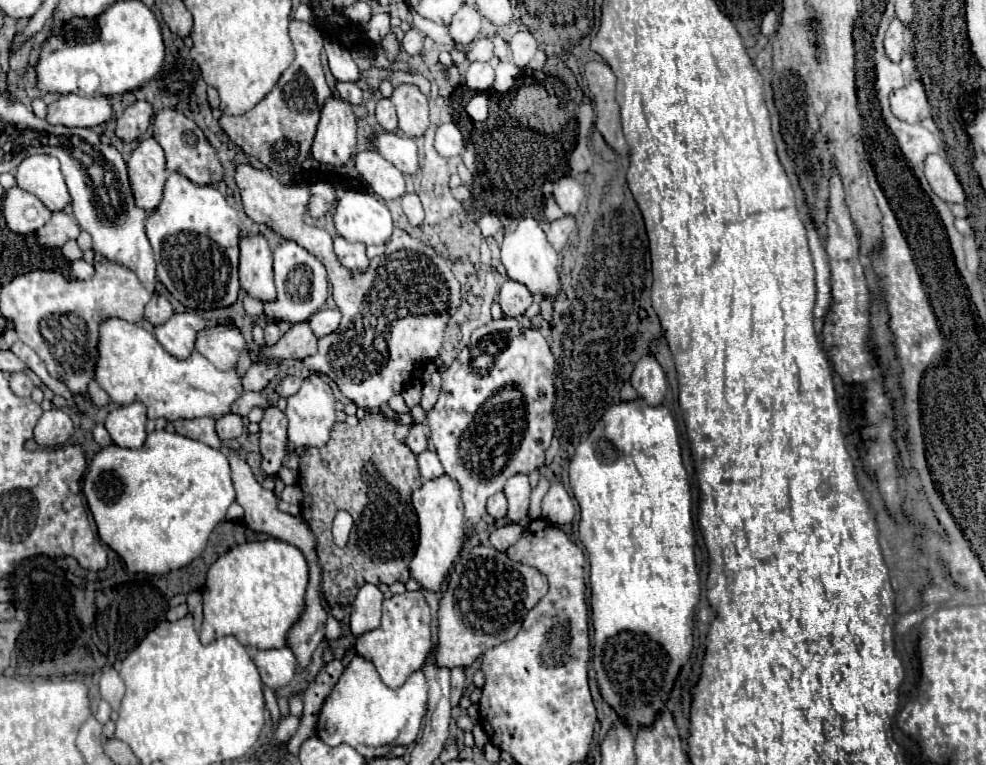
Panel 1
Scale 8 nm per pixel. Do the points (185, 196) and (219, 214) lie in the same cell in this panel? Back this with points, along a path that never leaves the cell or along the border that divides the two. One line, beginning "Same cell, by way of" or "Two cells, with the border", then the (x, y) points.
Same cell, by way of (203, 208)

